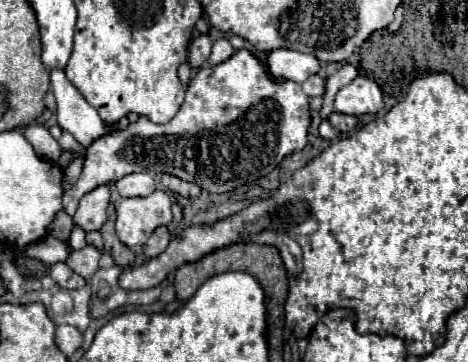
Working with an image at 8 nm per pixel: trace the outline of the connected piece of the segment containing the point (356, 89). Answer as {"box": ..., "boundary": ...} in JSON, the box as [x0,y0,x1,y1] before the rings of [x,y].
{"box":[334,77,382,115],"boundary":[[[356,77],[350,85],[338,91],[334,107],[344,115],[374,115],[382,109],[382,89],[368,77]]]}

